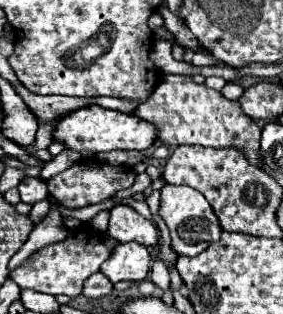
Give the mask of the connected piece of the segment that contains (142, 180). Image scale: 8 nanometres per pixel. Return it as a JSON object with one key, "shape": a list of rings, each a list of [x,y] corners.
{"shape":[[[140,173],[140,175],[136,175],[134,185],[132,185],[132,187],[128,187],[126,191],[120,191],[118,195],[114,195],[114,199],[112,199],[112,201],[122,201],[122,199],[128,199],[128,197],[132,197],[132,195],[136,195],[136,193],[142,193],[150,183],[152,183],[152,181],[150,181],[150,177],[148,177],[146,173]]]}

